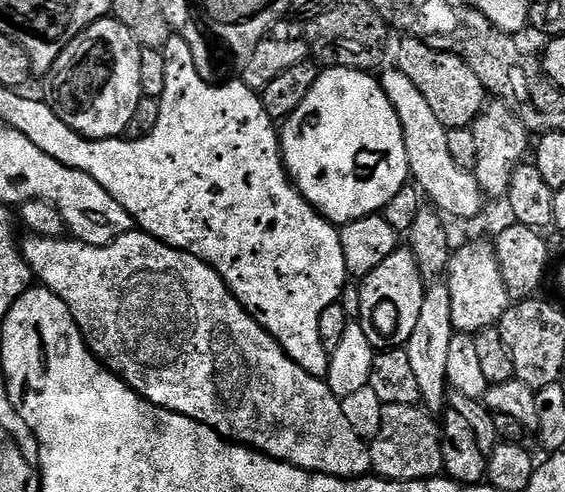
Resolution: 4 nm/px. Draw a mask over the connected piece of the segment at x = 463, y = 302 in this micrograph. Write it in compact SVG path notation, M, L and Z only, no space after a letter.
M473 239L449 256L447 282L451 293L451 321L457 333L476 333L485 327L500 324L511 302L509 290L503 281L497 249L485 239Z

